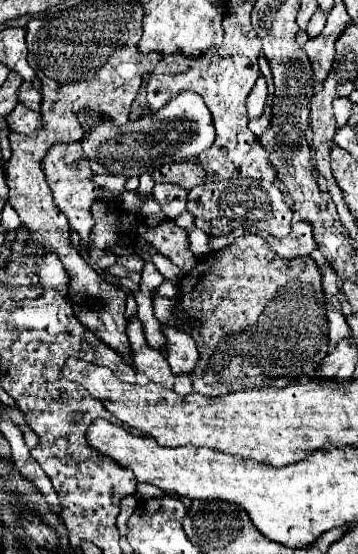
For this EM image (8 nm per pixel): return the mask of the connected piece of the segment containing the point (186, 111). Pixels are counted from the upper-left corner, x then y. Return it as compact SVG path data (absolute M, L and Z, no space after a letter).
M192 91L180 93L168 105L164 105L164 109L156 111L156 115L142 117L142 119L136 119L136 121L128 121L126 125L120 125L120 127L116 127L112 123L104 123L98 113L88 113L88 115L80 113L80 121L90 121L86 125L88 131L86 131L84 139L82 139L82 149L84 149L84 153L88 157L94 173L140 177L144 171L148 171L152 167L160 167L164 163L190 161L192 157L196 157L196 153L206 151L214 141L214 125L212 125L212 117L208 113L208 107L204 105L202 97L198 93L192 93Z

